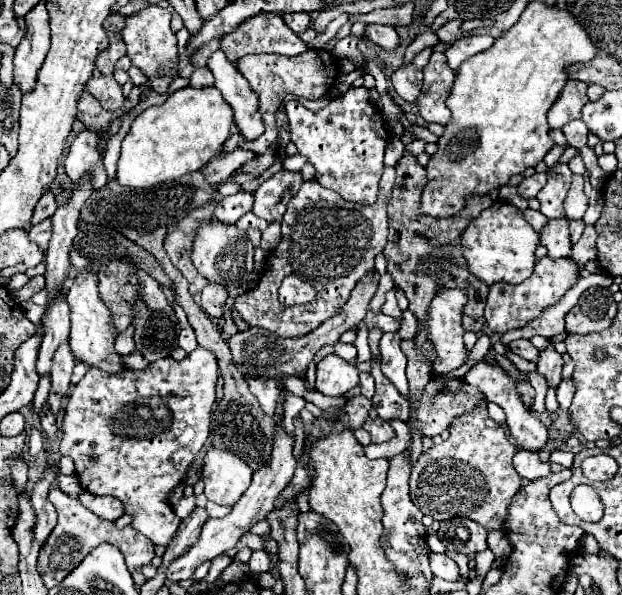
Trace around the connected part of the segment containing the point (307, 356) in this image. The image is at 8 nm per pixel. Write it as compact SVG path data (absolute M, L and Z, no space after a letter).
M373 270L367 276L363 276L363 280L359 280L359 284L355 286L355 292L351 292L347 304L343 304L343 312L339 312L339 316L333 316L331 320L325 320L319 328L315 328L315 332L309 332L307 336L283 338L283 336L275 336L273 332L263 330L263 328L249 328L247 332L237 332L229 340L229 348L233 354L235 366L245 376L275 378L277 382L281 382L281 374L293 374L293 376L303 374L307 370L307 364L313 360L313 356L319 352L321 346L335 344L343 332L357 326L359 322L363 322L367 306L369 306L373 294L377 292L377 284L379 284L379 272Z

